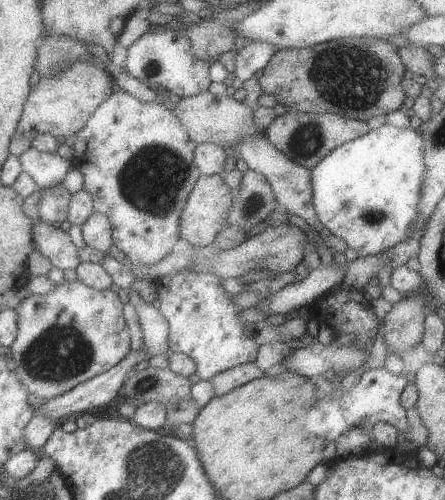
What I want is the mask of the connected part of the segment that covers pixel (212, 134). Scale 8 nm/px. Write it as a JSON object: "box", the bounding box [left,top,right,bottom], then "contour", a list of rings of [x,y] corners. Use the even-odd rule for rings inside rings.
{"box":[171,91,262,148],"contour":[[[207,91],[197,96],[175,99],[175,106],[171,112],[195,144],[213,143],[222,148],[230,147],[246,135],[262,133],[252,121],[252,112],[242,102],[237,102],[232,97],[228,98],[225,94],[220,96]]]}

